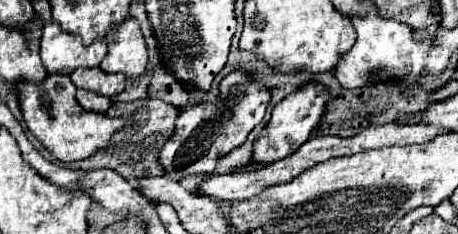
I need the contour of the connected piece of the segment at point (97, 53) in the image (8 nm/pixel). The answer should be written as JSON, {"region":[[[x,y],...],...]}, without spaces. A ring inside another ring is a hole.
{"region":[[[49,20],[41,38],[41,60],[47,72],[71,74],[75,68],[97,68],[107,54],[105,38],[97,38],[91,46],[83,46],[81,36],[65,32],[59,22]]]}

